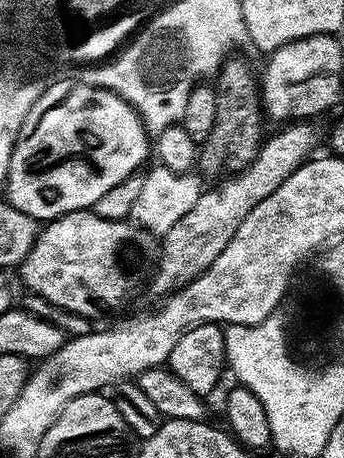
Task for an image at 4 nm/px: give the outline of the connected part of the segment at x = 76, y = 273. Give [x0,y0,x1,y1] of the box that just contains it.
[17,209,160,316]

